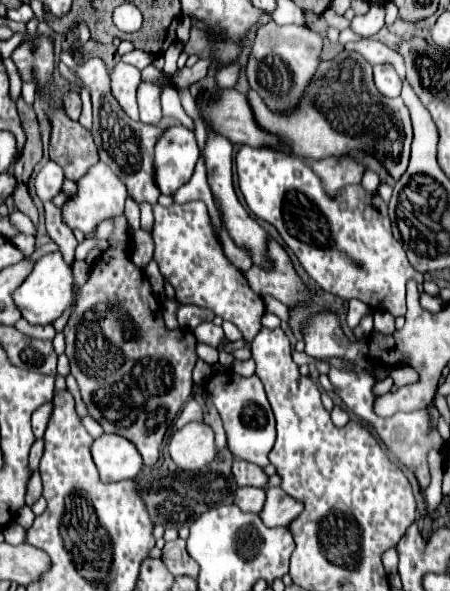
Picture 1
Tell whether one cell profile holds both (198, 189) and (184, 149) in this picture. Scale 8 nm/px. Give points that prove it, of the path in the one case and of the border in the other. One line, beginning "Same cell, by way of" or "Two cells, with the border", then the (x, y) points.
Two cells, with the border (173, 197), (177, 190), (183, 184), (189, 182), (191, 176), (193, 176), (195, 164), (200, 158), (200, 153)

